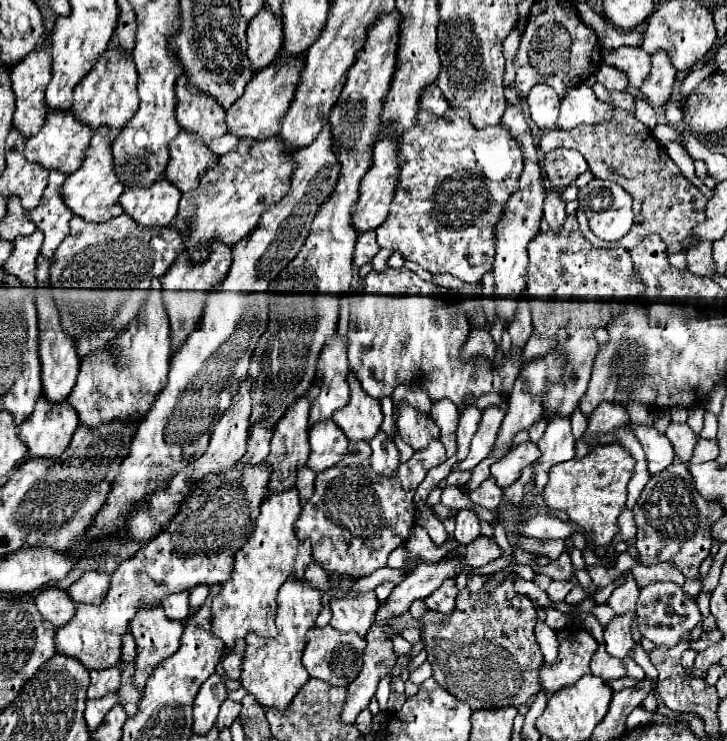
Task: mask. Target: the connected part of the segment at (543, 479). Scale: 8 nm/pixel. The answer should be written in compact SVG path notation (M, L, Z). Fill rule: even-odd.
M554 417L554 421L548 421L548 429L538 441L538 449L542 451L542 455L534 467L534 485L536 491L542 493L544 485L548 483L548 469L562 461L574 459L574 437L570 417Z

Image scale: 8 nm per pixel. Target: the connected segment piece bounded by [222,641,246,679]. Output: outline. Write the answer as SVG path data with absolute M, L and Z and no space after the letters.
M238 641L238 645L234 645L234 649L230 649L230 653L226 653L222 659L222 667L230 679L240 679L240 659L244 655L244 647L246 643Z

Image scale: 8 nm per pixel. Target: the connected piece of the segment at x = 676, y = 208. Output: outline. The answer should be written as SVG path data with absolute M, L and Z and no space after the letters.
M614 107L614 117L610 121L598 125L578 125L570 131L544 131L540 149L550 153L558 147L578 149L588 161L588 169L594 177L616 181L634 199L634 225L630 233L618 241L618 245L630 251L650 233L660 235L664 243L680 243L684 247L694 241L694 225L700 225L706 217L706 197L680 173L680 167L668 157L664 145L632 115L632 111Z

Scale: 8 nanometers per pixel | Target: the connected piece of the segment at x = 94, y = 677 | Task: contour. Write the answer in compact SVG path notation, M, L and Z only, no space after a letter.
M116 667L90 671L90 687L88 687L88 699L104 697L106 693L116 693L120 687L120 671Z

